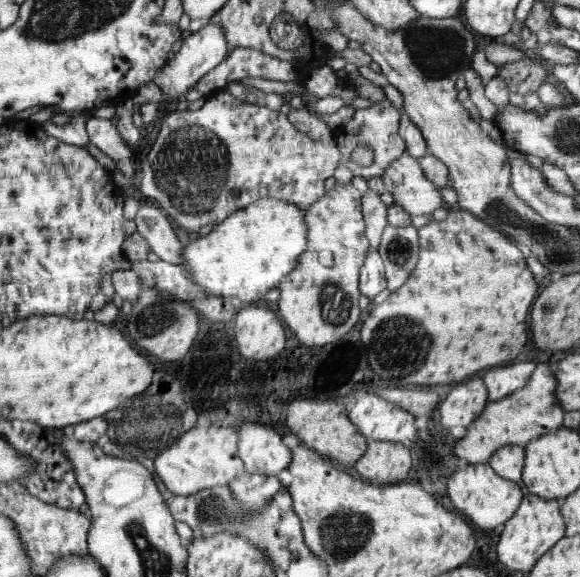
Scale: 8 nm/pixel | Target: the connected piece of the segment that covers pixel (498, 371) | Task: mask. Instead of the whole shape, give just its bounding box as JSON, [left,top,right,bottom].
[484,361,536,401]

